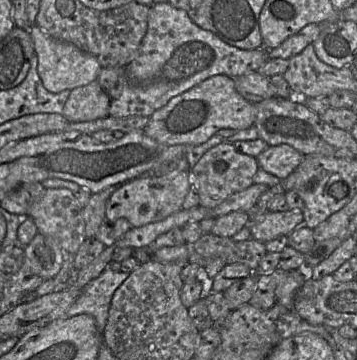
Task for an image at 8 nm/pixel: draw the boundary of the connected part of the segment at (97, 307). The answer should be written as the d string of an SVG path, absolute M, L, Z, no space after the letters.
M106 268L82 289L75 303L66 312L67 317L88 314L95 320L97 330L103 333L107 323L112 296L128 277L128 273Z

